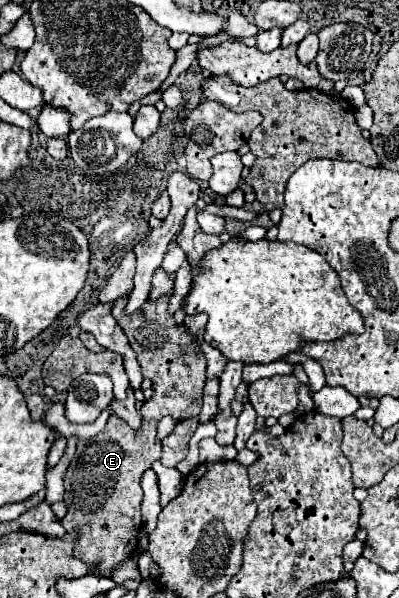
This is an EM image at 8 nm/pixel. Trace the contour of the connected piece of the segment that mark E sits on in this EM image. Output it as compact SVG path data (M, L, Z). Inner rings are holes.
M110 415L106 427L92 437L92 441L78 441L78 449L74 459L70 461L70 467L64 475L64 503L68 503L68 513L62 519L62 525L66 531L78 531L78 547L76 555L80 555L88 563L96 563L94 573L110 577L112 569L126 559L126 555L132 555L138 549L138 531L142 525L140 519L140 503L142 503L142 489L140 479L146 469L152 467L154 461L160 459L160 441L156 439L156 427L158 421L142 421L140 429L132 429L124 421L120 421L118 415Z

